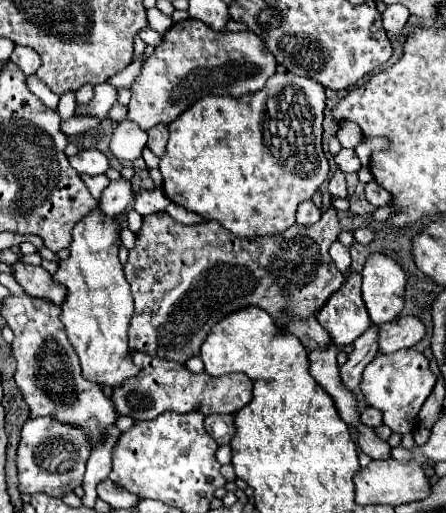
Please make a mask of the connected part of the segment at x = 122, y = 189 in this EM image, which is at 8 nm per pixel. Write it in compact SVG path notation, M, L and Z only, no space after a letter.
M121 177L117 181L111 181L109 187L103 191L101 209L109 217L115 217L115 215L121 215L123 211L127 211L133 205L133 201L135 201L135 191L133 191L131 181Z

